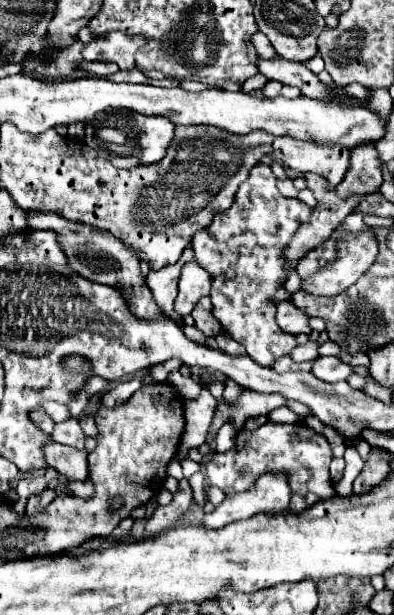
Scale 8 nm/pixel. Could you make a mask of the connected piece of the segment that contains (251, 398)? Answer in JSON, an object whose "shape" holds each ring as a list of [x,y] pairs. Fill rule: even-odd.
{"shape":[[[246,390],[234,404],[226,404],[220,398],[208,436],[214,438],[218,428],[226,422],[226,418],[232,418],[236,424],[236,430],[240,430],[242,424],[246,422],[246,418],[268,414],[274,408],[280,408],[284,404],[286,404],[286,398],[282,394],[260,394],[260,392],[250,392],[250,390]]]}

